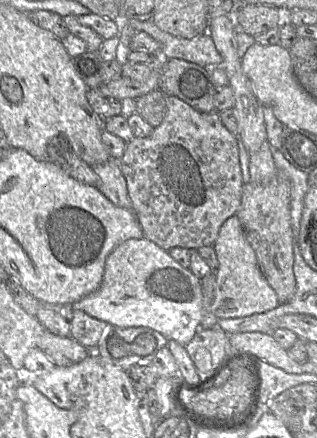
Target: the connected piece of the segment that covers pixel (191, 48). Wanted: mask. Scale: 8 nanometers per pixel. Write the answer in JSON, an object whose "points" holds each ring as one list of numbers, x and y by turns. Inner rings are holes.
{"points":[[124,20,136,32,149,34,160,44,160,56,163,60,179,59,197,64,203,68,209,65,220,65,222,56,217,51,209,34,203,34,192,39,172,36,160,30,152,20]]}

